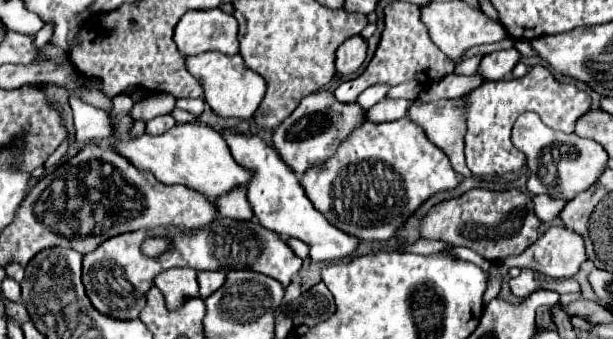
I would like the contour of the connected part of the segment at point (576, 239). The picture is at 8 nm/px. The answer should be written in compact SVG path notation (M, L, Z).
M552 226L520 256L510 256L504 258L504 260L492 262L490 284L486 288L486 302L490 302L490 298L494 298L500 292L502 281L512 267L532 268L534 272L540 272L540 274L544 274L548 278L572 278L580 270L580 264L584 260L586 260L586 252L584 252L582 236L568 230L568 228L564 228L564 226Z

